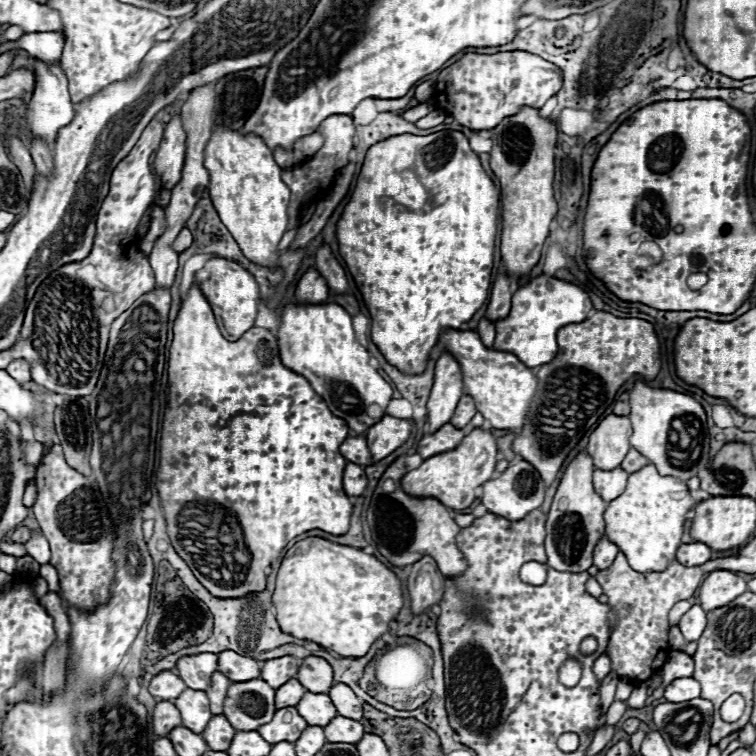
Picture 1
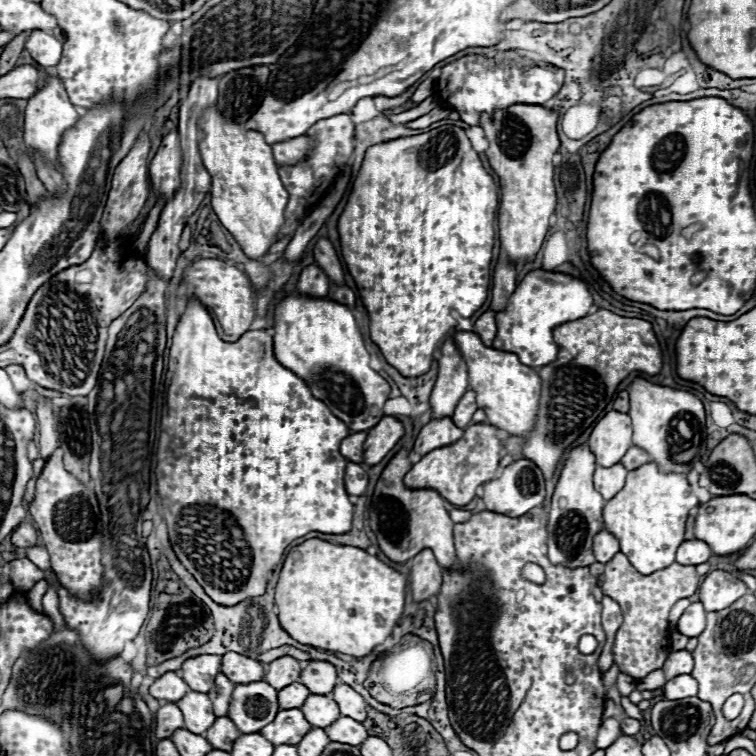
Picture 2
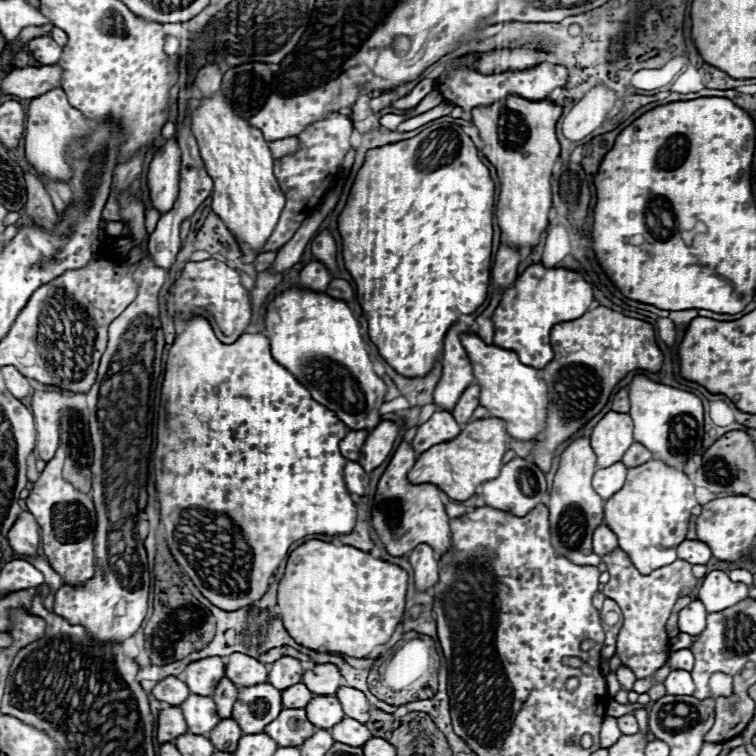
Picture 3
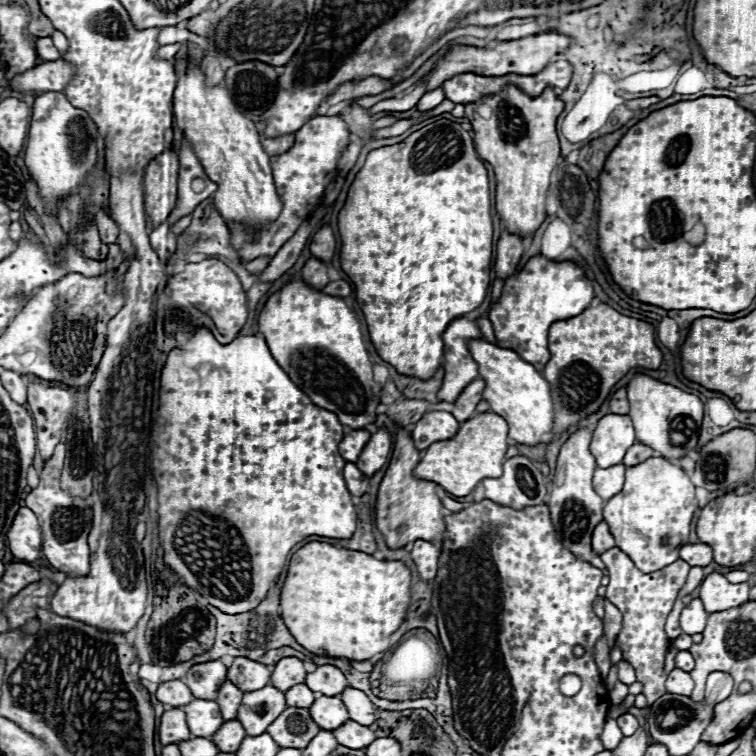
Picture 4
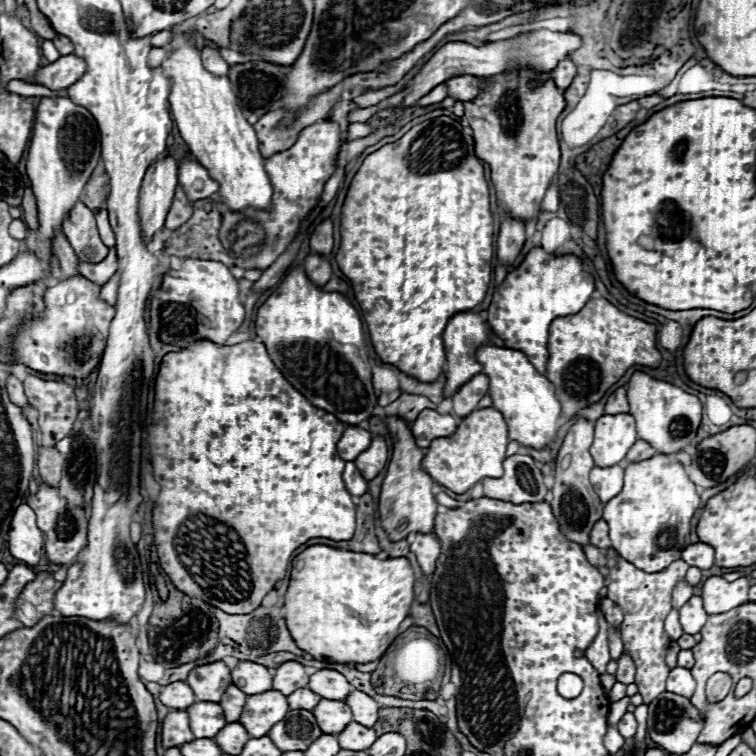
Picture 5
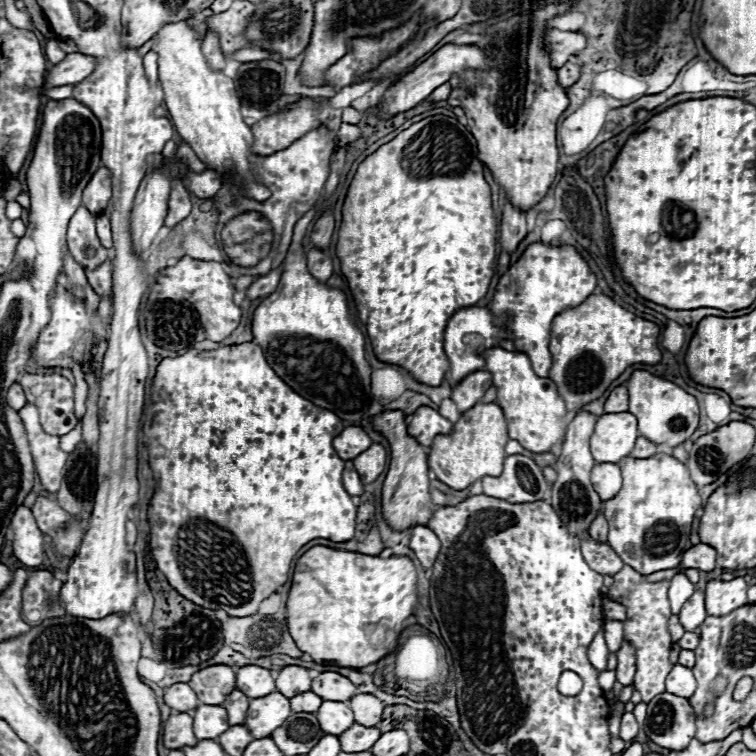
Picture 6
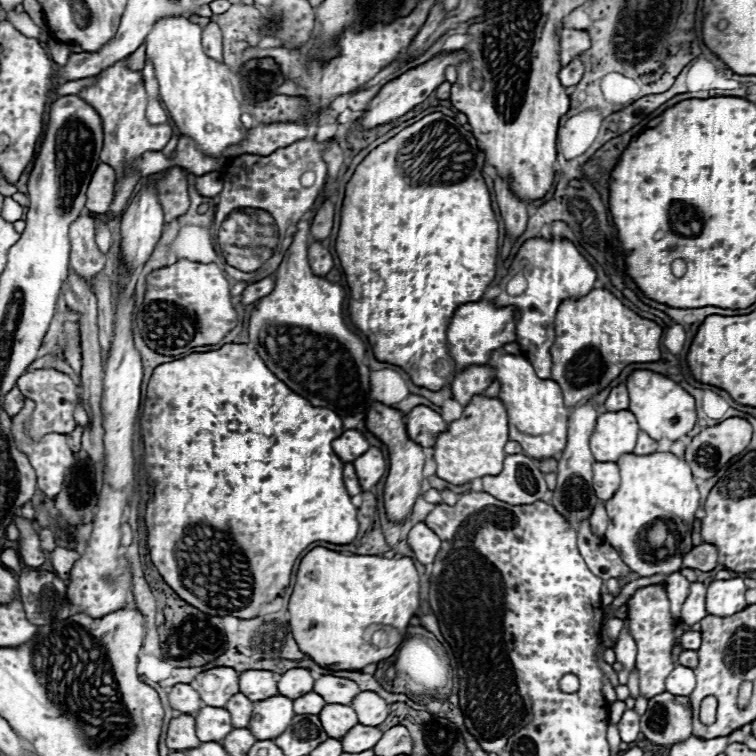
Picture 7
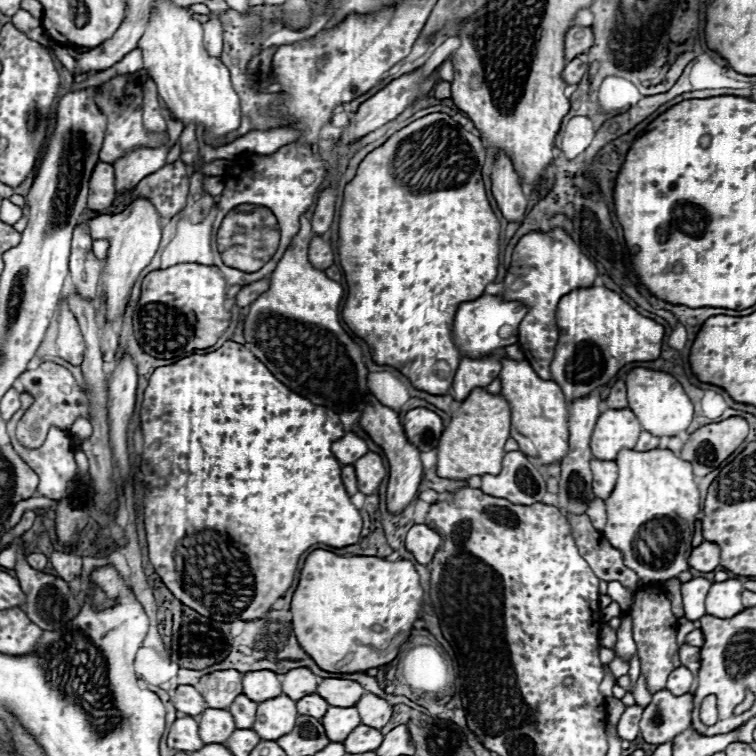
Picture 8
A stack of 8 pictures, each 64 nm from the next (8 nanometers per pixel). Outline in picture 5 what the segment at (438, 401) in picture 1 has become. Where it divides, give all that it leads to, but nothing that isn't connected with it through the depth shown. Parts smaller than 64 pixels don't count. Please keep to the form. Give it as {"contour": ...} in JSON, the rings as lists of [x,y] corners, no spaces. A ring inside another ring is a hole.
{"contour":[[[460,312],[452,316],[452,320],[446,324],[446,330],[442,334],[444,338],[444,350],[446,350],[446,390],[444,396],[450,398],[462,384],[466,384],[472,376],[482,372],[482,364],[476,360],[476,350],[480,346],[490,344],[490,326],[478,312]]]}

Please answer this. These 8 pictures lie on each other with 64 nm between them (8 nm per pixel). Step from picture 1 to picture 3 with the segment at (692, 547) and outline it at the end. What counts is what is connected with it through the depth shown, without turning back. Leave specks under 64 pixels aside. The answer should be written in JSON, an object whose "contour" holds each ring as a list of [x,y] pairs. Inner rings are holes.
{"contour":[[[684,540],[684,544],[678,546],[678,558],[690,564],[708,564],[708,560],[712,558],[712,552],[700,540]]]}

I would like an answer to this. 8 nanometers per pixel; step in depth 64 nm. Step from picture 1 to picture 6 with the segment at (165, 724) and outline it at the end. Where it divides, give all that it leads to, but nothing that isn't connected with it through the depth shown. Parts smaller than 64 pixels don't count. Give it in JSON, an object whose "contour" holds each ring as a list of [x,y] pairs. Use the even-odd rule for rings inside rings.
{"contour":[[[186,712],[172,714],[164,728],[164,746],[166,748],[184,748],[194,746],[198,740],[192,732],[192,716]]]}

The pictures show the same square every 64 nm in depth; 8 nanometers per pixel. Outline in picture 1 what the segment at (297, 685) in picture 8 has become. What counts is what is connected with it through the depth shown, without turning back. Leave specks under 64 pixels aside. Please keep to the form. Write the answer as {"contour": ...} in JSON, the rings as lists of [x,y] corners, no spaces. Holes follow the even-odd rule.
{"contour":[[[282,656],[274,660],[266,660],[262,668],[262,680],[266,680],[272,688],[284,686],[288,680],[298,676],[298,660],[292,656]]]}

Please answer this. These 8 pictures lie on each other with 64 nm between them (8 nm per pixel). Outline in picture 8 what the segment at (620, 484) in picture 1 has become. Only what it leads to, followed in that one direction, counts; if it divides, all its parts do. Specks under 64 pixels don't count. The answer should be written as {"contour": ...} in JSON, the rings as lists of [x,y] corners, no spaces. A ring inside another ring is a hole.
{"contour":[[[594,458],[590,462],[590,468],[592,468],[592,474],[594,474],[594,494],[598,498],[608,498],[612,488],[616,486],[616,478],[618,478],[616,462]]]}

